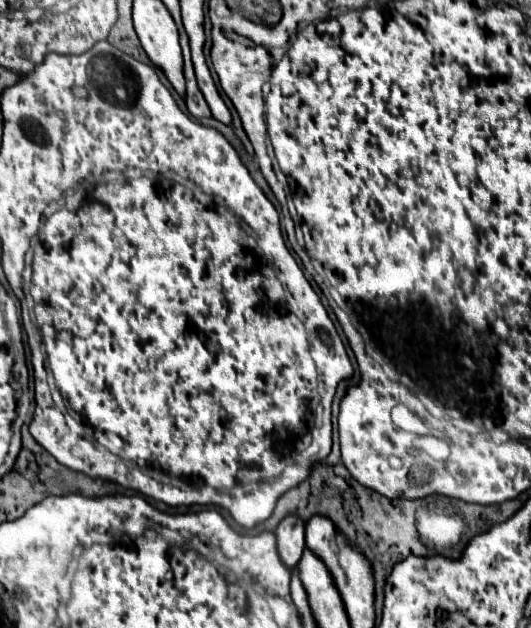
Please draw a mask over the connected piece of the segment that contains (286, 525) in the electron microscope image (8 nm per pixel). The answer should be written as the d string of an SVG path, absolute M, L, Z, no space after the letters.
M287 516L275 530L277 552L287 568L295 568L305 550L305 524L297 516Z

